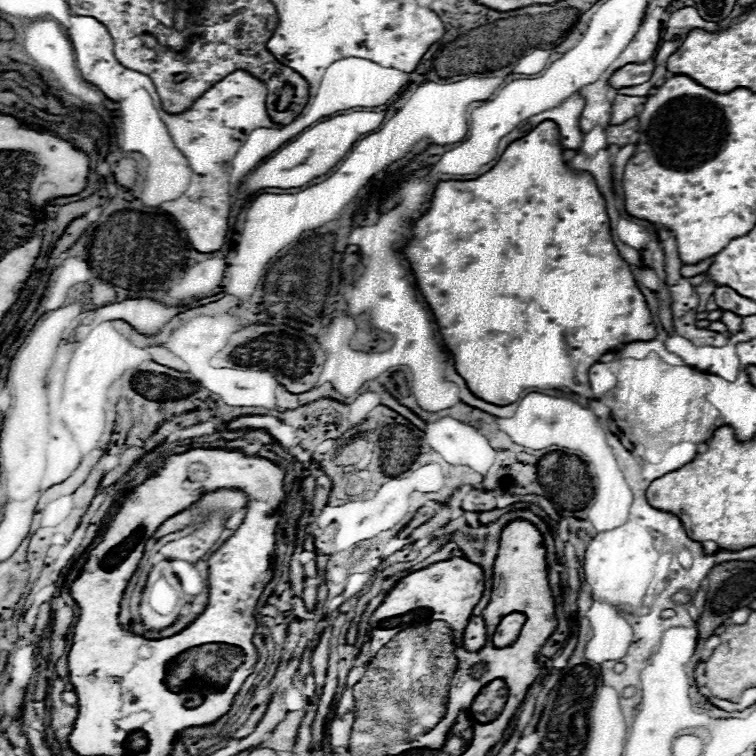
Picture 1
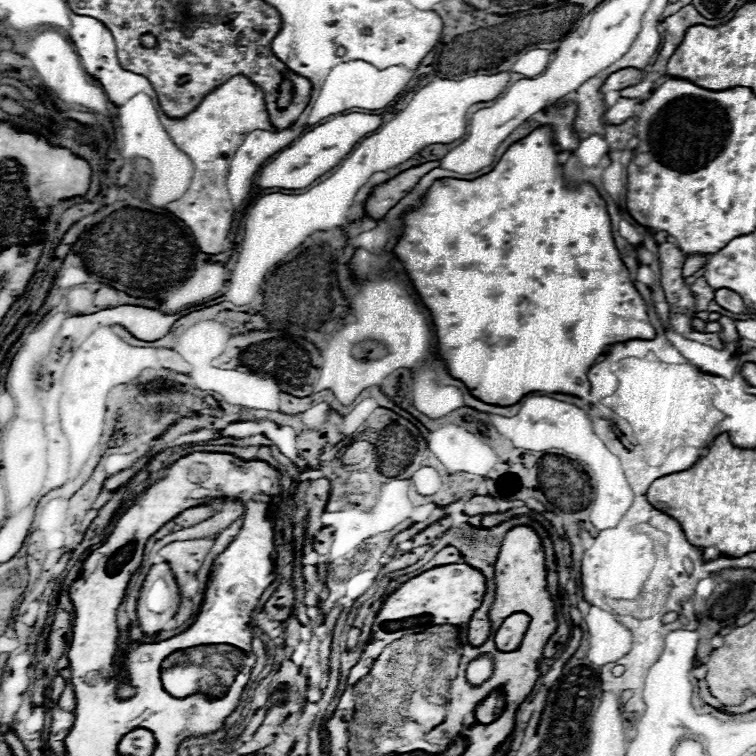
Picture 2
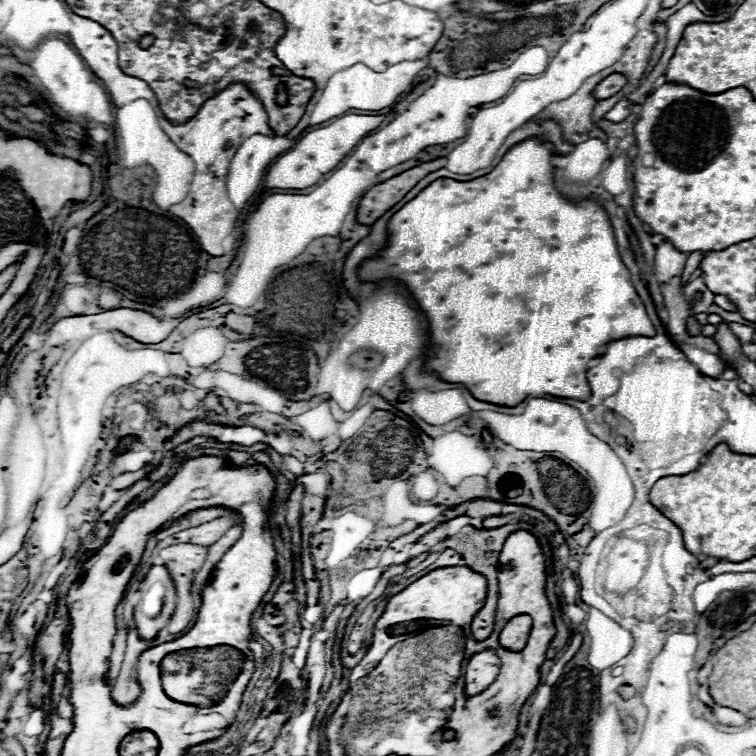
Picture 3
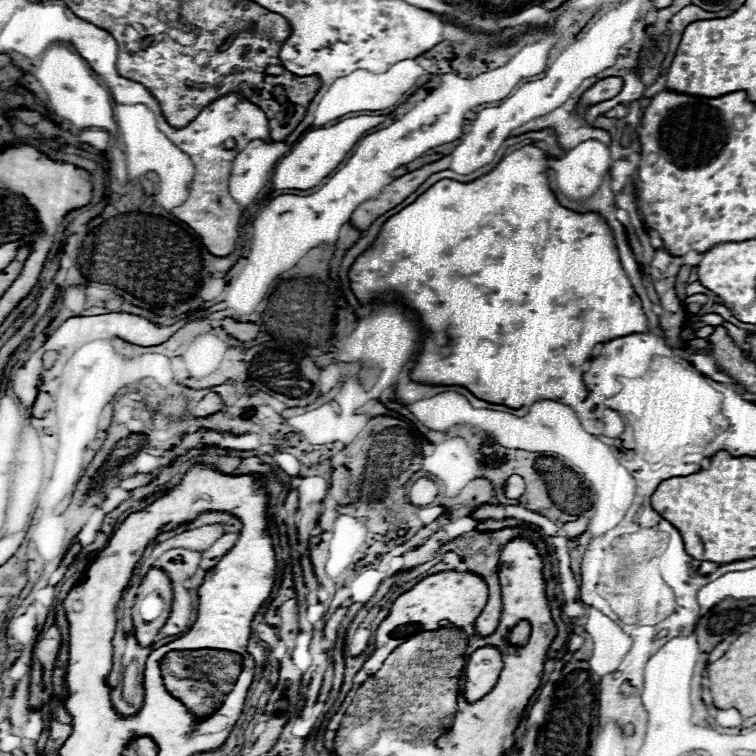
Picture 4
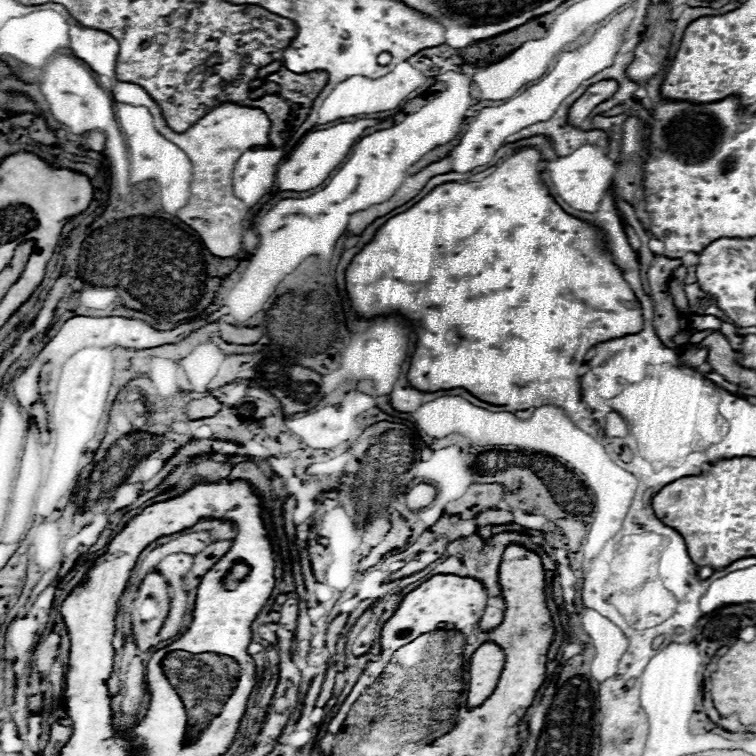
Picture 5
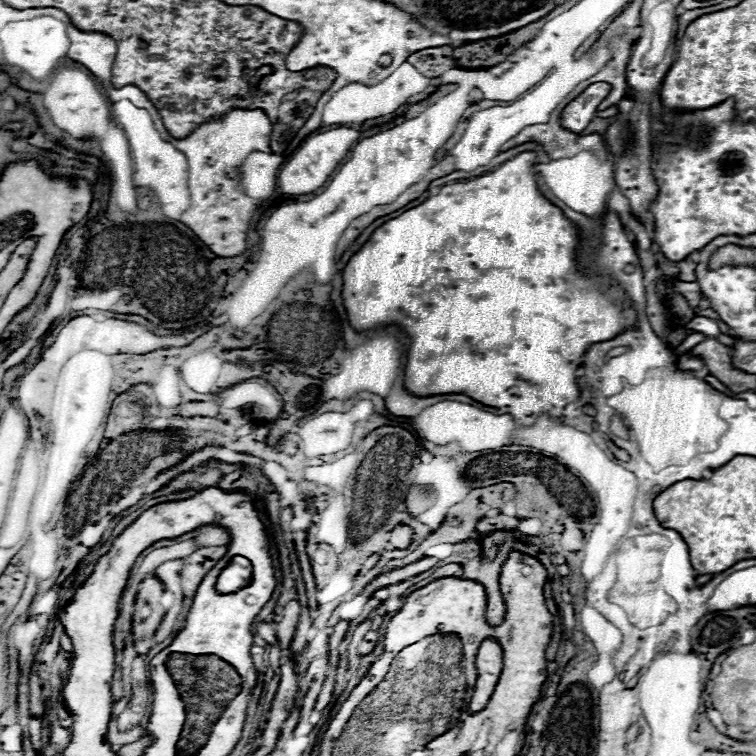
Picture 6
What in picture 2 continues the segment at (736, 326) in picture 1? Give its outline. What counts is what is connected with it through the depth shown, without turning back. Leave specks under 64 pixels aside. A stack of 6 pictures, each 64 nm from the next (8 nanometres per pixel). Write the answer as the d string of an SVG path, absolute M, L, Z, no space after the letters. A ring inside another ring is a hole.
M722 316L718 322L720 322L720 326L722 326L720 336L722 336L722 342L724 342L724 344L730 344L730 342L738 342L738 340L740 340L740 336L738 336L738 332L736 332L736 328L734 328L734 320L732 320L732 318Z

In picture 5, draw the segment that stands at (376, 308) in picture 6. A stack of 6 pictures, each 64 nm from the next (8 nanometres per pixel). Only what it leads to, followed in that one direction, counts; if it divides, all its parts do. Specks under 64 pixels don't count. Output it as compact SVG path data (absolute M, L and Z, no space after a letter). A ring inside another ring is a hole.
M526 148L504 158L490 176L478 182L466 182L466 184L446 182L446 184L436 186L416 206L384 222L376 230L374 238L354 256L354 260L346 268L346 290L352 302L352 310L356 312L358 318L372 320L378 316L402 316L412 324L416 332L416 348L412 352L410 372L408 372L408 382L412 388L420 392L464 388L466 392L470 392L482 402L488 402L494 406L510 406L512 410L528 410L528 408L540 408L540 406L564 408L568 400L580 400L582 396L578 368L584 364L586 352L598 342L620 338L624 334L636 334L642 330L640 302L636 302L636 296L624 282L612 258L604 254L600 232L588 222L566 214L554 202L546 186L540 182L538 164L540 164L540 152L534 148Z

